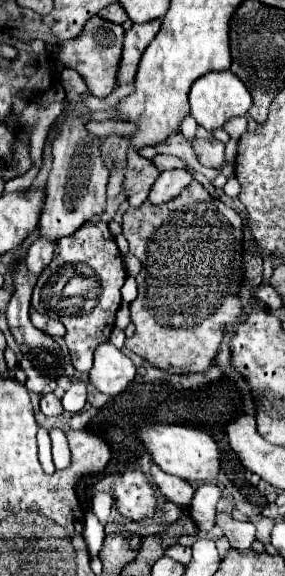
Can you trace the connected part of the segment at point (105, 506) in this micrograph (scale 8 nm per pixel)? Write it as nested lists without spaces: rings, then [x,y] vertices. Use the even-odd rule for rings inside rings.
[[[95,493],[93,495],[93,513],[99,517],[101,523],[107,523],[107,517],[109,517],[109,511],[111,511],[111,505],[113,505],[113,497],[109,493]]]

